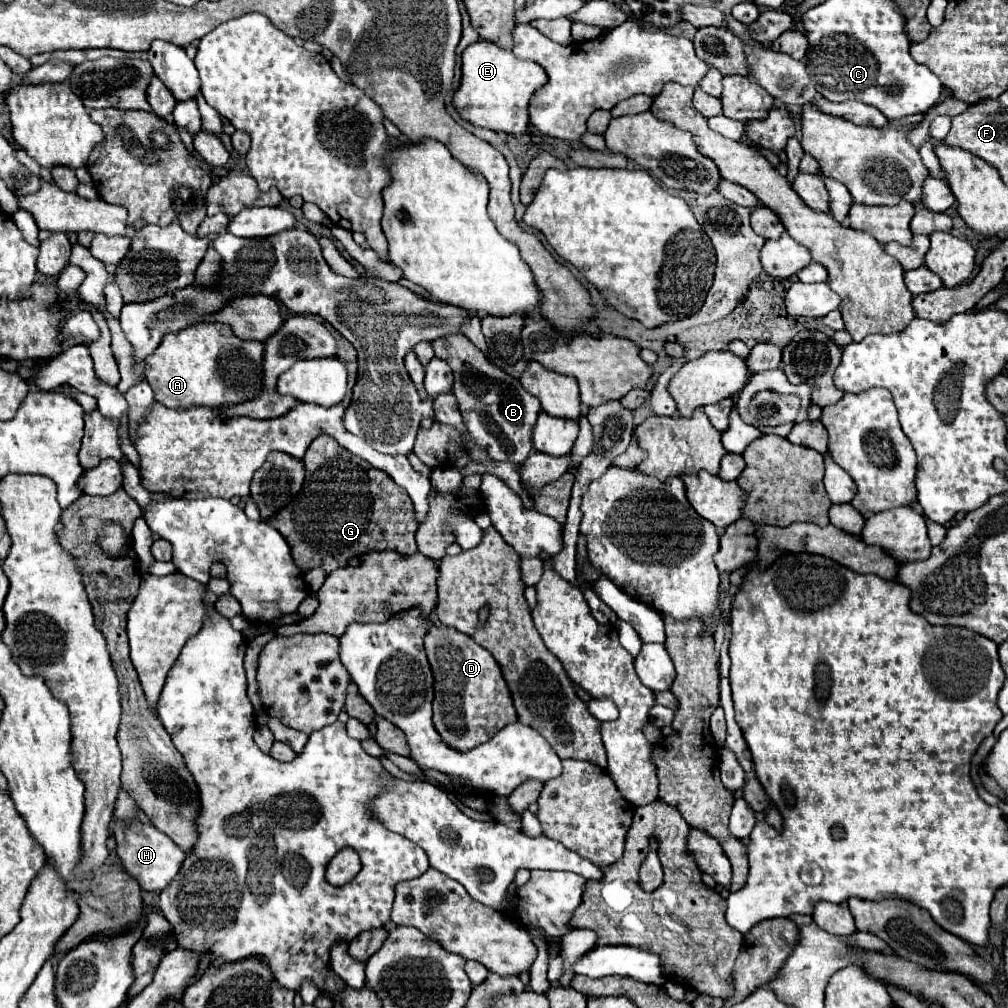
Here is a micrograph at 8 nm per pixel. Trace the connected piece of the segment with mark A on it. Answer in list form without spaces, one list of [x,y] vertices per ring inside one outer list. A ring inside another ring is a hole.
[[[198,322],[198,326],[190,326],[186,330],[180,330],[178,334],[166,334],[160,342],[160,346],[156,348],[156,352],[152,356],[146,358],[146,380],[148,384],[152,386],[154,390],[154,398],[158,402],[162,402],[164,406],[168,408],[188,408],[190,404],[192,406],[210,406],[210,408],[218,408],[218,406],[234,406],[234,404],[242,404],[242,402],[248,402],[248,400],[254,400],[264,388],[262,388],[262,356],[264,356],[264,346],[262,342],[256,342],[256,340],[240,340],[238,336],[234,336],[234,332],[230,330],[230,326],[226,324],[218,324],[218,322]]]

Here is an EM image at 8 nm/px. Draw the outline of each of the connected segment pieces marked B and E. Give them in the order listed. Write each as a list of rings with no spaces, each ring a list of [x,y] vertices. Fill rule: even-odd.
[[[462,334],[438,338],[432,342],[432,346],[436,356],[446,360],[454,372],[452,392],[458,398],[464,426],[472,442],[482,446],[482,450],[486,450],[494,460],[524,462],[534,450],[532,428],[542,410],[538,398],[528,394],[518,378],[490,364],[486,356]]]
[[[478,40],[462,52],[462,80],[452,104],[458,114],[480,128],[524,134],[528,128],[528,100],[546,84],[546,72],[532,60],[516,58],[510,50],[488,40]]]

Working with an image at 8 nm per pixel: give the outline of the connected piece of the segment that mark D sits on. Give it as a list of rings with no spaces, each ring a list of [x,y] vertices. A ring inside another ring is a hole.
[[[436,622],[426,632],[424,650],[426,650],[428,662],[430,662],[432,674],[434,674],[434,692],[436,692],[436,696],[434,696],[434,726],[448,746],[452,746],[456,750],[480,746],[486,740],[490,740],[498,730],[502,730],[506,724],[518,720],[498,662],[480,644],[476,644],[468,634],[462,634],[450,626]]]

